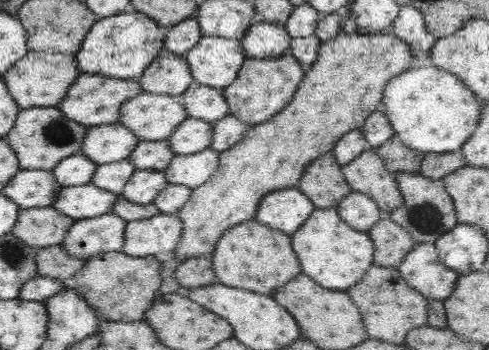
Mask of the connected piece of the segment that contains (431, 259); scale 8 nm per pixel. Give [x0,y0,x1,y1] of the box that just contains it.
[398,242,460,301]

